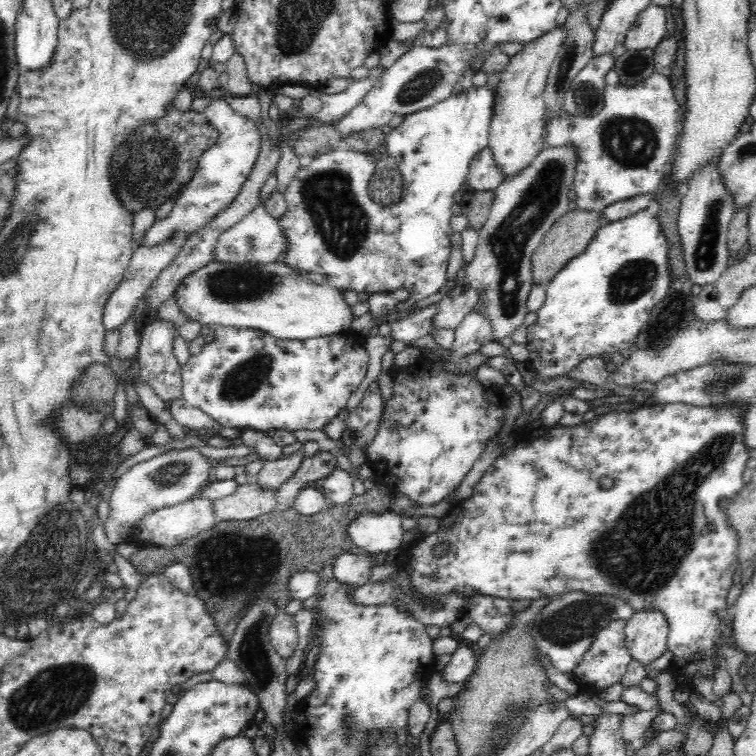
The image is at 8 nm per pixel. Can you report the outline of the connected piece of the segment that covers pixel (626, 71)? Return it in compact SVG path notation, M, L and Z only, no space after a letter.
M626 49L621 56L615 59L613 67L622 85L634 86L645 81L655 71L654 49Z

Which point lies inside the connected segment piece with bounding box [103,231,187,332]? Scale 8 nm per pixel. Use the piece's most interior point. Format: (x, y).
(146, 263)

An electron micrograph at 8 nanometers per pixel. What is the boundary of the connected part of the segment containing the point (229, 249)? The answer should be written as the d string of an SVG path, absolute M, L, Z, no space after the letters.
M259 204L216 238L214 246L214 261L232 262L232 263L254 263L266 264L281 259L282 252L288 250L288 239L278 223L278 219L270 216L268 211Z

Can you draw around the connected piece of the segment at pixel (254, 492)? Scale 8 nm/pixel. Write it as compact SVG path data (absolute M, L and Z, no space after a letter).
M254 480L236 486L236 492L213 500L214 516L218 522L245 521L258 518L277 508L276 490L262 488Z

